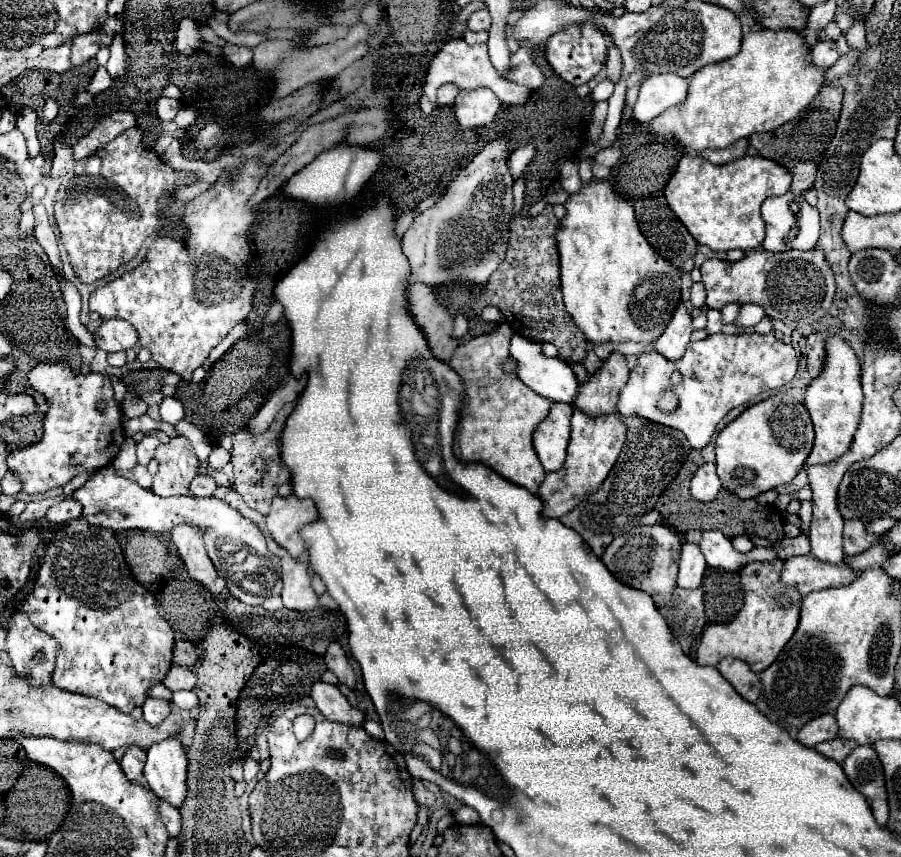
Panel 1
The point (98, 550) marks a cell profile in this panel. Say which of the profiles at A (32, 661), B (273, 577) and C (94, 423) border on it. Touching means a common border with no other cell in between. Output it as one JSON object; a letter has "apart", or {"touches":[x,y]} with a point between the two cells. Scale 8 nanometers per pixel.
{"A":{"touches":[47,633]},"B":{"touches":[98,525]},"C":"apart"}

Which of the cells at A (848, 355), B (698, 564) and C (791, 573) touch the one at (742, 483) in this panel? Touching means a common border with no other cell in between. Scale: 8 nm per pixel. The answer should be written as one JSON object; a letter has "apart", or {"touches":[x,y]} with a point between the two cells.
{"A":{"touches":[813,429]},"B":"apart","C":"apart"}

